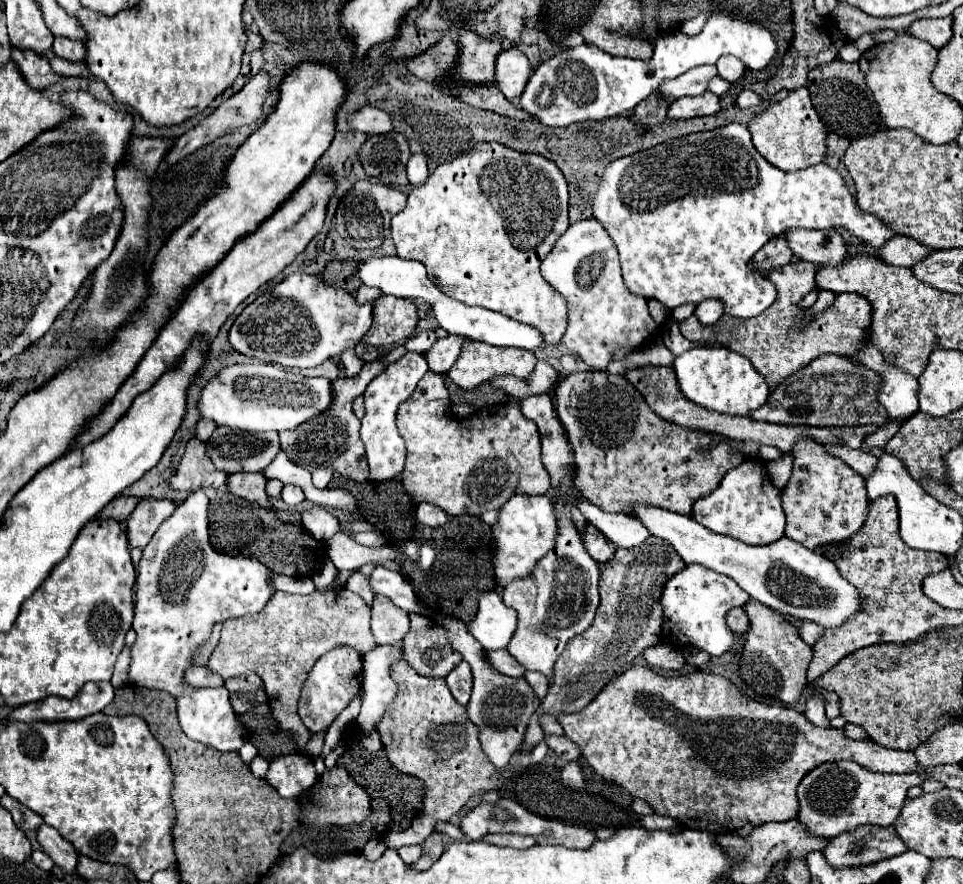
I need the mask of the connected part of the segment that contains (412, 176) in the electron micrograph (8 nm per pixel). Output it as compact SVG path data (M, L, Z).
M415 154L407 162L407 178L413 186L419 186L427 180L429 170L427 170L427 158L423 154Z

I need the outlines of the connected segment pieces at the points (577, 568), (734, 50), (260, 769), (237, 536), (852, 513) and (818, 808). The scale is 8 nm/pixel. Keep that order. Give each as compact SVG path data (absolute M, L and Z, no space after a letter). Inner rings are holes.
M563 488L563 496L555 504L559 526L555 548L537 564L533 576L507 584L503 592L507 606L517 612L517 630L507 646L507 652L517 658L525 670L543 672L549 682L553 682L555 660L561 656L573 636L585 632L591 626L599 606L599 566L583 548L581 536L569 518L569 504L571 494L567 488Z
M715 12L697 36L669 32L657 38L655 52L649 62L633 58L617 58L595 46L581 44L565 50L555 58L541 62L529 78L519 106L545 126L569 126L573 122L607 120L631 112L641 100L655 92L665 80L677 78L701 64L715 64L723 54L737 56L749 70L765 68L777 52L771 32L757 18L745 18L741 12ZM741 32L751 32L741 38Z
M257 756L257 758L249 764L249 768L253 770L253 774L255 774L257 778L265 778L265 774L267 774L267 770L269 770L269 762L267 762L263 756Z
M225 500L225 502L211 502L209 506L209 540L211 546L229 556L247 556L257 558L269 570L307 578L323 568L323 560L327 554L325 542L315 540L305 528L287 524L279 520L277 514L261 510L261 506L245 502L245 500Z
M809 440L797 442L793 456L793 476L783 488L783 510L787 516L785 536L807 548L851 538L865 524L865 516L869 512L865 478L843 460L825 452L821 444Z
M851 760L825 762L805 774L797 788L801 806L799 820L807 826L809 832L823 838L835 838L837 834L855 830L863 824L891 826L903 808L907 790L911 786L919 786L921 782L925 782L925 778L919 774L869 772L867 768Z

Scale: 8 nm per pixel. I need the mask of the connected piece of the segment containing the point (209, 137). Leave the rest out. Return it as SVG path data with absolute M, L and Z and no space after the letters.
M261 70L261 72L253 74L253 76L249 78L249 82L247 82L237 94L233 94L233 96L227 98L227 100L223 100L207 118L203 118L195 128L191 128L189 132L185 132L185 134L173 144L173 148L171 148L169 154L167 154L169 166L177 164L181 158L185 158L187 154L195 152L197 148L207 146L207 144L215 142L217 138L221 138L221 136L225 136L225 134L231 134L235 128L243 128L243 126L261 122L261 118L263 118L263 102L267 100L267 94L271 92L271 80L273 80L273 76L271 76L267 70Z

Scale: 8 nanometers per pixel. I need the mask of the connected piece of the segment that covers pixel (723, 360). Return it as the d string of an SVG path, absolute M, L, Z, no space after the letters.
M695 346L681 356L675 358L675 374L681 392L695 404L705 406L707 410L725 412L725 414L737 414L747 416L749 410L755 410L765 404L769 396L769 388L765 384L765 378L755 372L755 368L749 364L749 360L737 352L731 352L723 346Z

